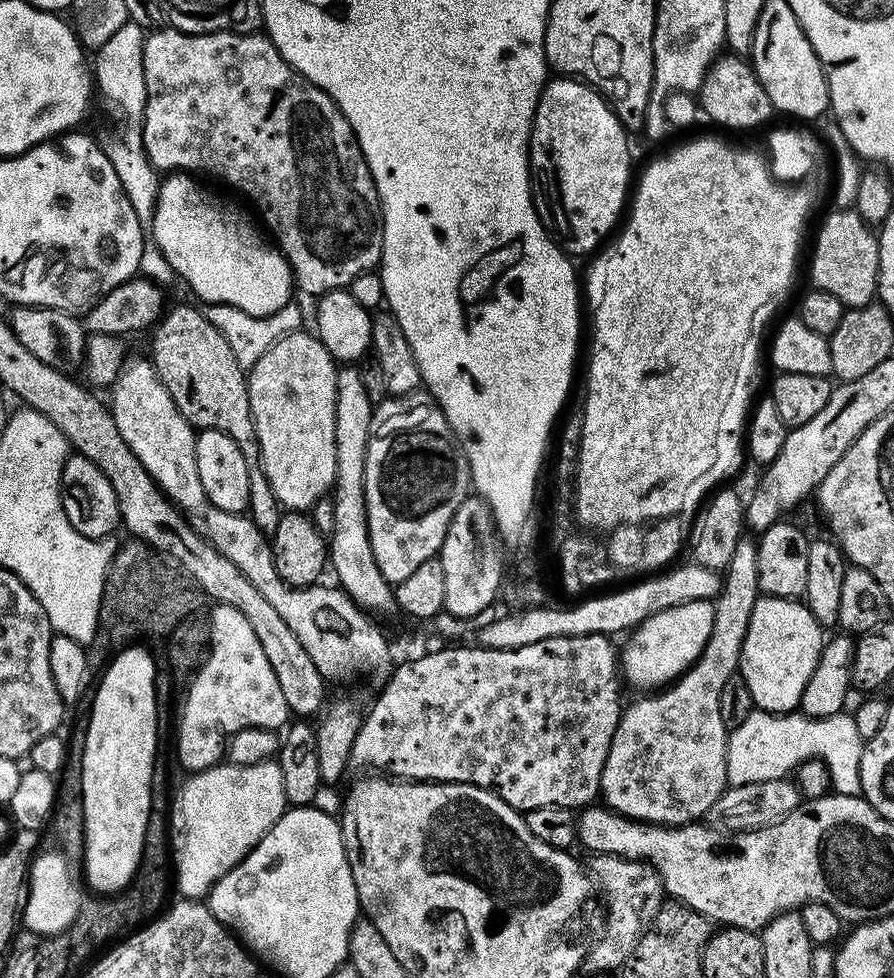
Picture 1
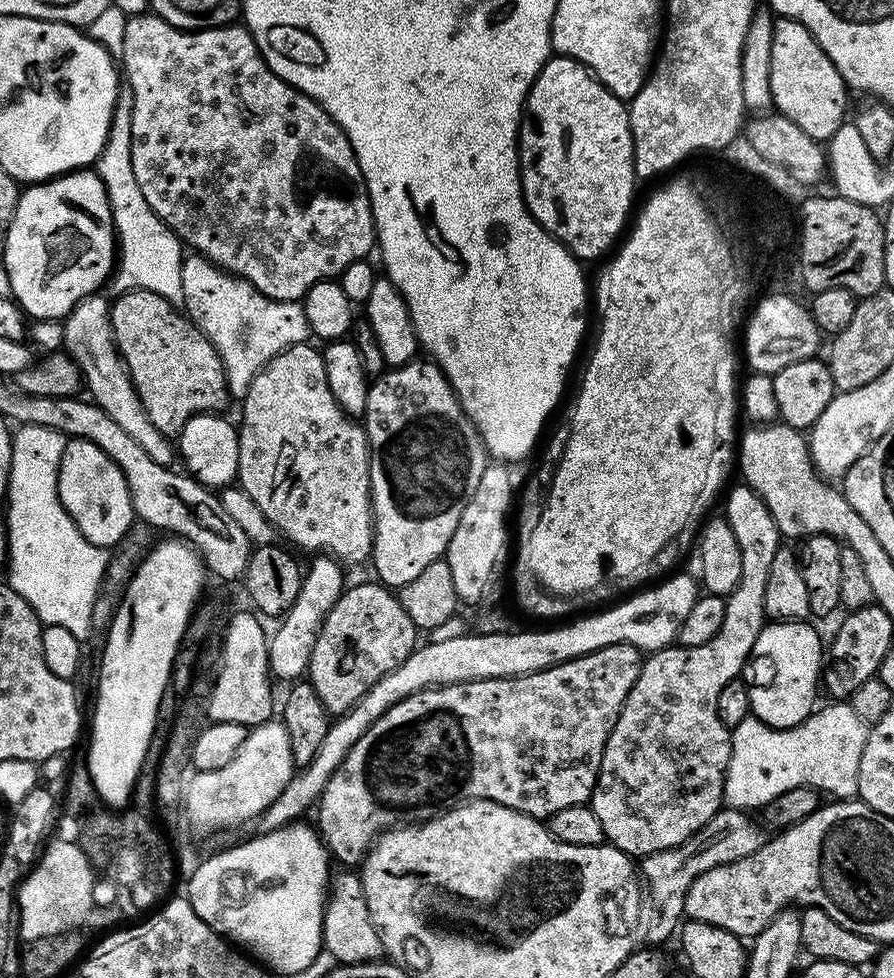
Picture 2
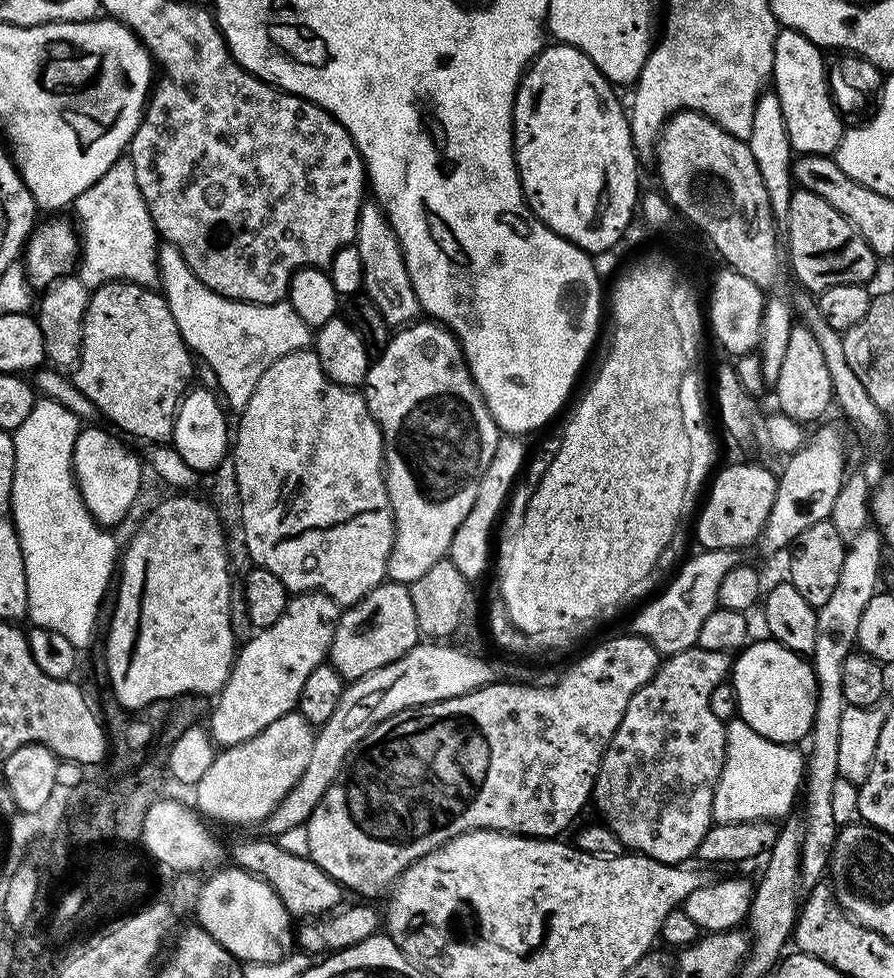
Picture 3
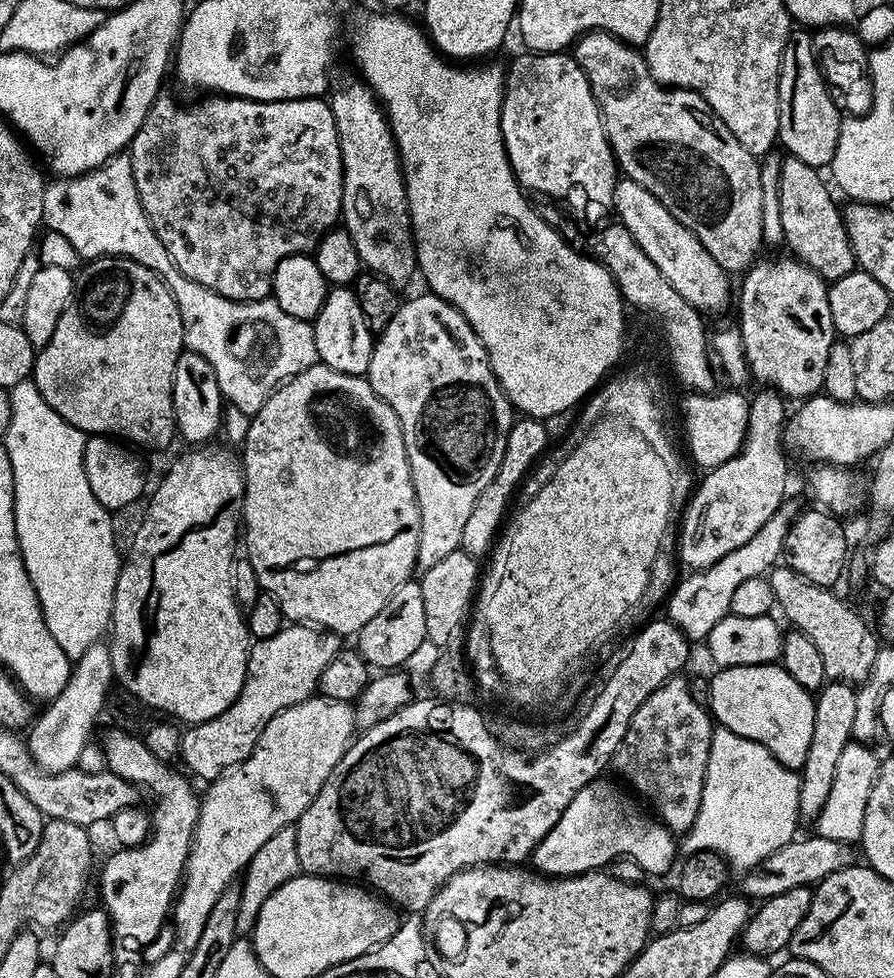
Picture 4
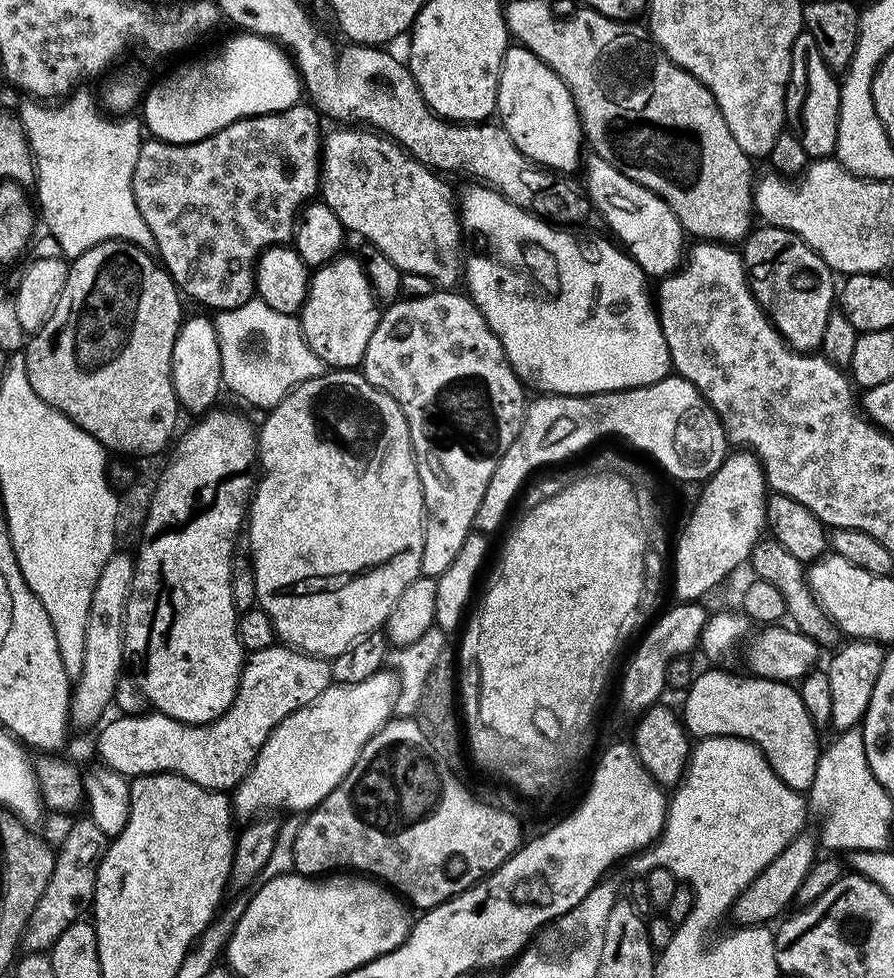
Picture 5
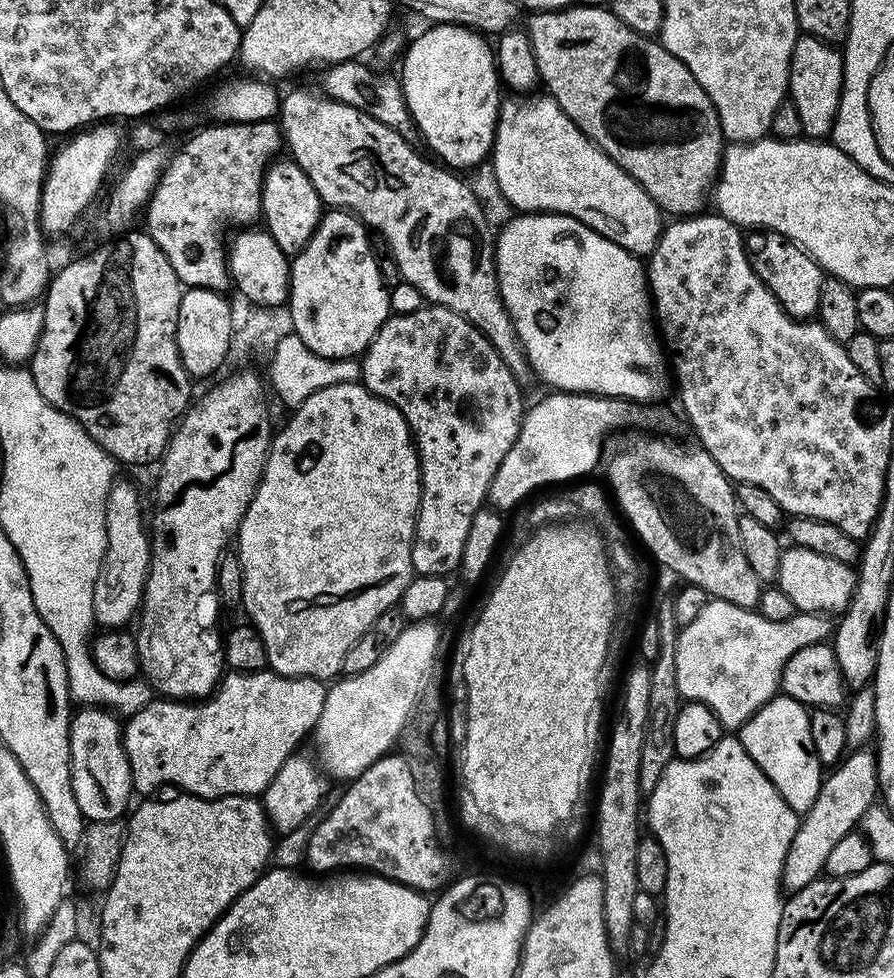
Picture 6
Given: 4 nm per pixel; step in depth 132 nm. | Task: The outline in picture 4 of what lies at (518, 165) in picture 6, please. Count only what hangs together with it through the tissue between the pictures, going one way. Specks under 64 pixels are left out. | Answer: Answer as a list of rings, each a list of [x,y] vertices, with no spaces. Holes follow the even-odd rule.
[[[621,179],[616,186],[615,208],[620,215],[617,216],[619,223],[624,224],[630,234],[634,234],[638,246],[642,246],[646,254],[650,254],[654,266],[662,270],[670,286],[674,286],[674,290],[678,290],[678,294],[682,294],[682,298],[686,298],[686,302],[693,308],[700,309],[704,314],[720,312],[727,306],[731,296],[733,299],[733,289],[732,292],[728,289],[729,273],[724,271],[721,264],[714,262],[702,242],[698,242],[693,232],[682,226],[682,222],[678,222],[678,218],[674,218],[674,214],[670,214],[670,210],[666,210],[666,206],[662,206],[658,198],[654,198],[654,194],[632,180]]]

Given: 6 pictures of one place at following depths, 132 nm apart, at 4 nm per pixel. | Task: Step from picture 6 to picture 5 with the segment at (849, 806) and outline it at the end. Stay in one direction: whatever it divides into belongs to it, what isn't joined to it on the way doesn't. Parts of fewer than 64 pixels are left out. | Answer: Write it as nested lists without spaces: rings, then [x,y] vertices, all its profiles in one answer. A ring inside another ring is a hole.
[[[808,835],[795,836],[786,846],[786,850],[782,850],[782,854],[778,854],[778,858],[774,858],[774,862],[770,862],[770,866],[766,866],[766,870],[762,870],[758,878],[754,878],[750,886],[746,886],[746,890],[742,890],[742,894],[730,909],[731,919],[736,919],[737,925],[764,926],[769,923],[767,920],[775,921],[789,911],[788,903],[791,905],[795,901],[802,882],[806,882],[810,866],[818,859],[817,837]]]

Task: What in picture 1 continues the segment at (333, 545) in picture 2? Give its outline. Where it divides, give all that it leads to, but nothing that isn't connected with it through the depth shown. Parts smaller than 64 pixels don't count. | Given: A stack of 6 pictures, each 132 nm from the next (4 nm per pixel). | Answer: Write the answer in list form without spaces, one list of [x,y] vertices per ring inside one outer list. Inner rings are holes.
[[[308,332],[282,337],[247,373],[260,465],[281,509],[293,512],[312,510],[308,508],[324,495],[325,499],[336,482],[334,402],[338,364],[320,337]]]

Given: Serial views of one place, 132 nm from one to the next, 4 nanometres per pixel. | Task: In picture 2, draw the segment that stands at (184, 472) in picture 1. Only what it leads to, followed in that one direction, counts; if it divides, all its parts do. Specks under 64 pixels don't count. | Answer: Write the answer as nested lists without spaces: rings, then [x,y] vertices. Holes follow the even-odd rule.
[[[104,294],[86,297],[72,307],[72,311],[63,317],[62,323],[64,325],[63,347],[80,367],[86,392],[88,388],[87,395],[99,408],[106,410],[106,414],[110,414],[110,418],[114,418],[114,422],[118,422],[118,426],[122,426],[122,430],[126,430],[126,434],[130,434],[130,438],[134,438],[134,442],[138,442],[138,446],[142,446],[142,450],[146,450],[146,454],[150,454],[154,462],[171,465],[172,456],[174,460],[173,441],[164,436],[158,430],[158,426],[154,426],[154,422],[150,422],[134,390],[128,368],[124,365],[124,358],[116,349],[109,297]]]

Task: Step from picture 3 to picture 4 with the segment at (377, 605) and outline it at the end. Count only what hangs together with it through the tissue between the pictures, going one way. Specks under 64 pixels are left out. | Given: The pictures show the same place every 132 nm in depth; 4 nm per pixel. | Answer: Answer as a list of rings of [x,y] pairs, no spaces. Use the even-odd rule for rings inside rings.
[[[413,578],[398,586],[394,594],[362,626],[360,632],[355,633],[354,647],[369,666],[376,670],[396,670],[404,664],[420,647],[425,647],[428,635],[426,634],[426,609],[422,602],[422,586],[419,579]]]

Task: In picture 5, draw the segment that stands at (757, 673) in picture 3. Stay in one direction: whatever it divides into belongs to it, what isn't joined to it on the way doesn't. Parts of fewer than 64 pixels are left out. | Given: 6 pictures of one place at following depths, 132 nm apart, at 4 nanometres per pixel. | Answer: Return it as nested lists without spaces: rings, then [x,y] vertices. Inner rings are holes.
[[[732,672],[702,673],[689,686],[688,693],[684,696],[684,731],[697,741],[711,736],[737,736],[739,740],[749,740],[754,747],[760,749],[766,762],[770,762],[774,774],[778,774],[778,778],[782,778],[788,788],[801,794],[807,793],[814,782],[814,770],[818,770],[818,758],[822,751],[822,740],[820,744],[819,738],[816,737],[818,725],[810,718],[810,714],[806,714],[806,706],[802,706],[799,691],[791,683],[767,680],[751,674],[744,676],[735,676]]]

